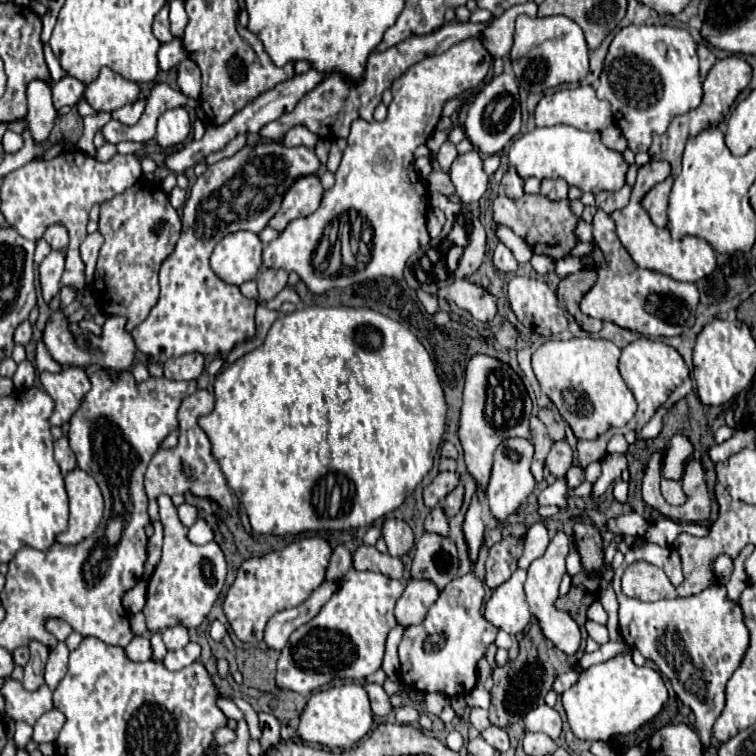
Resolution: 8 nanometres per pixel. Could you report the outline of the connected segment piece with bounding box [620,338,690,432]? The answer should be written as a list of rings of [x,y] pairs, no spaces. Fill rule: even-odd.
[[[638,338],[636,342],[630,342],[626,348],[622,348],[620,374],[638,402],[638,412],[632,418],[632,422],[628,422],[628,428],[634,432],[640,432],[644,428],[644,424],[652,418],[654,410],[668,400],[668,394],[672,392],[672,388],[680,386],[682,380],[689,377],[690,370],[686,368],[682,356],[672,346],[650,340],[650,338]],[[642,396],[644,396],[644,406],[640,406]]]

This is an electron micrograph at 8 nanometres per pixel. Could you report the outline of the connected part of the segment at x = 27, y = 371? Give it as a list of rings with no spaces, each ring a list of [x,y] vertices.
[[[24,360],[24,362],[18,364],[18,370],[16,370],[12,382],[14,382],[16,390],[28,390],[34,384],[34,378],[36,378],[34,366],[28,360]]]

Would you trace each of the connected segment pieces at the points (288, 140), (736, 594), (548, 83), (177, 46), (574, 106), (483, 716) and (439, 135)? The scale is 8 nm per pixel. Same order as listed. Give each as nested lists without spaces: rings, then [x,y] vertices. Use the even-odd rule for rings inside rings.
[[[294,126],[292,130],[288,130],[288,134],[284,136],[284,146],[308,146],[308,148],[314,148],[318,142],[318,136],[312,134],[308,128],[304,126]]]
[[[746,546],[746,548],[740,552],[740,556],[736,558],[736,562],[734,562],[734,572],[732,572],[732,578],[728,580],[728,586],[726,586],[726,588],[730,588],[730,590],[728,590],[728,598],[730,598],[732,602],[738,602],[744,584],[748,584],[748,578],[744,578],[744,560],[752,554],[752,550],[754,550],[754,546]]]
[[[518,16],[510,60],[520,88],[524,88],[530,94],[540,94],[560,84],[580,82],[588,74],[588,46],[584,34],[580,26],[566,16]]]
[[[174,38],[168,44],[162,44],[158,50],[158,64],[162,70],[170,70],[174,66],[178,66],[184,58],[186,58],[186,50],[182,46],[182,42],[178,38]]]
[[[578,86],[546,94],[536,106],[534,122],[536,126],[568,124],[578,130],[602,132],[614,122],[614,118],[610,104],[598,100],[592,86]]]
[[[472,708],[470,712],[470,722],[476,730],[484,730],[490,726],[490,720],[488,720],[488,710],[482,710],[482,708]]]
[[[436,130],[436,132],[430,136],[430,140],[426,142],[426,146],[428,146],[432,152],[438,152],[438,148],[446,142],[448,132],[450,132],[450,130],[442,130],[442,132],[440,132],[440,130]]]

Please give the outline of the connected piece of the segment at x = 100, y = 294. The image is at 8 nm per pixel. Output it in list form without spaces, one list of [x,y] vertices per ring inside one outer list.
[[[138,180],[132,188],[122,192],[120,196],[104,202],[100,206],[100,222],[98,230],[104,236],[104,244],[98,256],[98,268],[94,272],[94,284],[92,292],[98,302],[98,308],[106,316],[124,316],[128,320],[126,330],[134,330],[150,312],[150,308],[158,300],[158,268],[164,262],[164,258],[172,252],[172,246],[176,244],[180,236],[180,216],[168,202],[166,192],[156,182]]]

